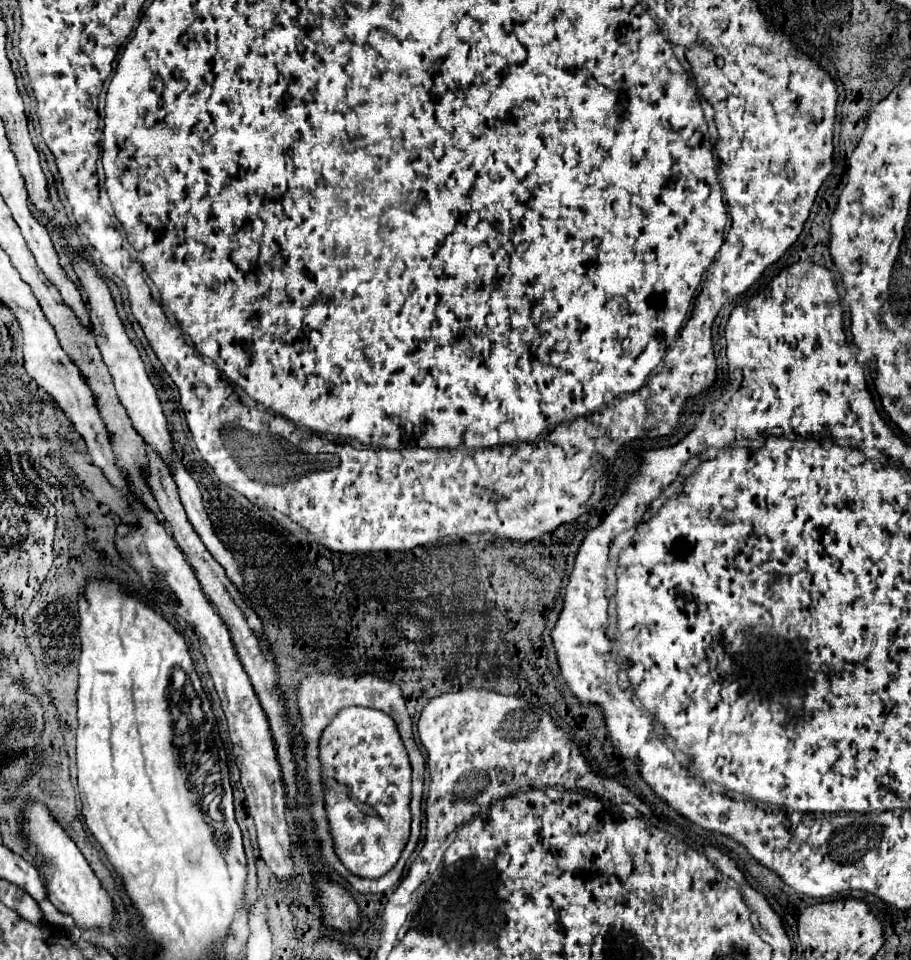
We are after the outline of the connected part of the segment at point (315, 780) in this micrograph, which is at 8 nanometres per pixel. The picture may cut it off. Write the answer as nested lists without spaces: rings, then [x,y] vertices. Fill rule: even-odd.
[[[306,661],[300,665],[300,673],[302,673],[302,683],[300,683],[300,689],[298,689],[298,707],[300,707],[300,713],[302,713],[302,731],[304,731],[304,737],[306,737],[306,772],[305,778],[308,792],[311,794],[311,804],[307,807],[310,815],[312,815],[312,821],[316,825],[316,835],[322,843],[322,859],[332,865],[354,889],[358,889],[360,893],[384,893],[392,887],[396,887],[400,883],[400,877],[404,873],[404,867],[406,867],[406,861],[410,859],[410,855],[414,853],[416,845],[418,845],[418,839],[420,839],[420,825],[422,825],[422,791],[424,791],[424,779],[426,779],[426,765],[424,765],[424,757],[418,749],[418,745],[414,743],[414,737],[412,737],[412,721],[410,721],[410,715],[406,711],[406,705],[404,705],[404,699],[402,699],[402,691],[398,685],[390,683],[390,681],[384,681],[380,677],[374,677],[374,675],[366,675],[366,677],[360,677],[360,679],[352,679],[352,677],[342,677],[338,673],[320,673],[314,665],[314,661]],[[350,705],[362,705],[362,707],[376,707],[384,713],[388,713],[396,725],[398,725],[398,731],[402,735],[402,741],[406,745],[406,751],[408,751],[408,757],[410,757],[410,763],[412,763],[412,835],[410,835],[410,841],[400,857],[400,861],[394,865],[394,869],[390,873],[386,873],[384,877],[380,879],[364,879],[364,877],[358,877],[358,875],[352,875],[344,865],[342,861],[338,859],[336,851],[334,851],[334,841],[332,841],[332,835],[330,835],[330,825],[328,825],[328,819],[326,819],[326,809],[324,809],[324,781],[322,781],[322,775],[319,762],[319,745],[320,735],[322,731],[330,725],[330,721],[336,717],[336,713],[344,707],[350,707]]]

